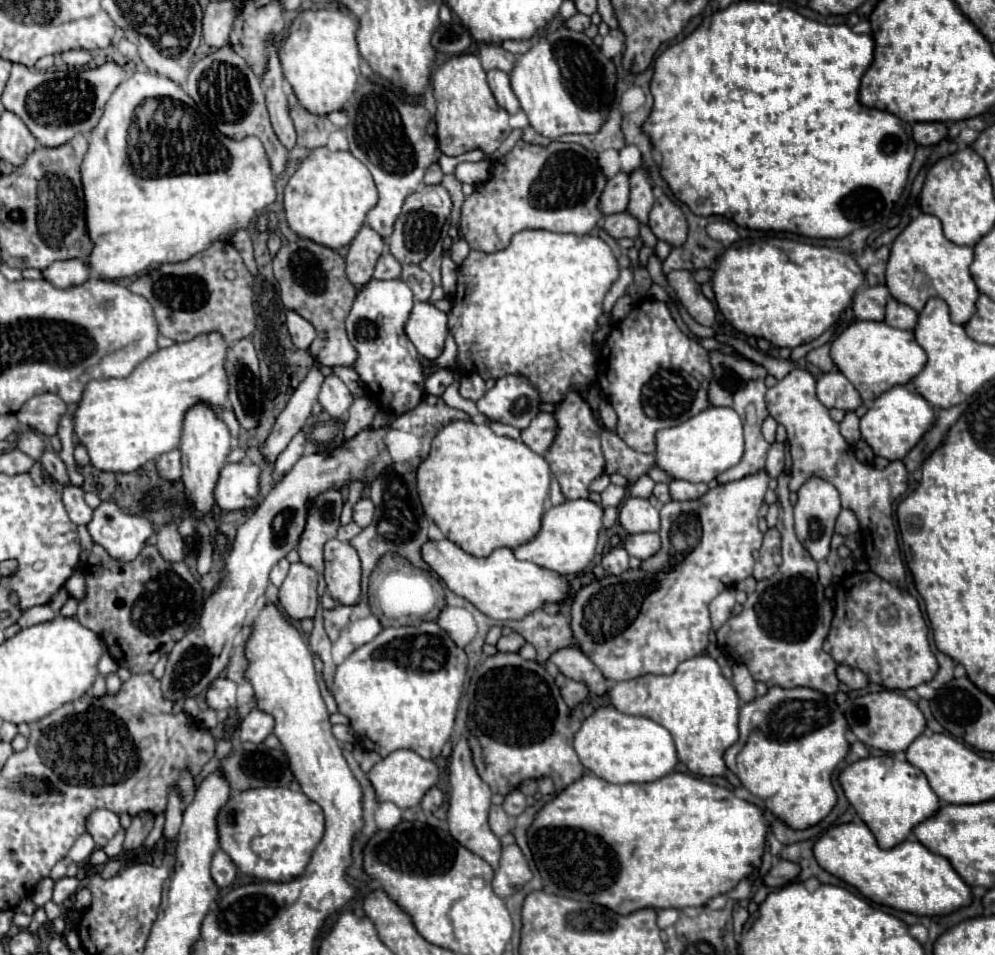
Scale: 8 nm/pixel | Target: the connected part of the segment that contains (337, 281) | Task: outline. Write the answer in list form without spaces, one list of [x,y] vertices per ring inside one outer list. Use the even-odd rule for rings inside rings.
[[[298,238],[296,242],[284,244],[274,256],[274,276],[280,284],[280,298],[284,306],[298,312],[316,328],[316,338],[308,348],[312,358],[330,368],[352,366],[356,354],[346,338],[344,318],[350,312],[356,286],[344,274],[344,258],[332,248]]]

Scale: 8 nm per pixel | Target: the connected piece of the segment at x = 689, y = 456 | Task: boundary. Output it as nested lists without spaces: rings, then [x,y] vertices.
[[[706,408],[694,418],[656,432],[656,466],[672,478],[710,482],[720,472],[736,466],[744,454],[742,420],[730,408]]]

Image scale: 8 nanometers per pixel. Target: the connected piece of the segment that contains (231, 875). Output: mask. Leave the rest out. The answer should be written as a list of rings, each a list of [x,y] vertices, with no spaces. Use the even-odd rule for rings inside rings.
[[[216,850],[210,864],[210,876],[220,888],[228,888],[236,878],[236,866],[230,862],[230,856],[224,850]]]

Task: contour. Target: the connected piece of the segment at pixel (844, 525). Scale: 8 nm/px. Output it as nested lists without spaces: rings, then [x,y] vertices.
[[[842,510],[836,520],[836,534],[850,536],[850,534],[856,534],[858,530],[860,530],[860,526],[858,526],[858,520],[854,518],[854,514],[850,510]]]

